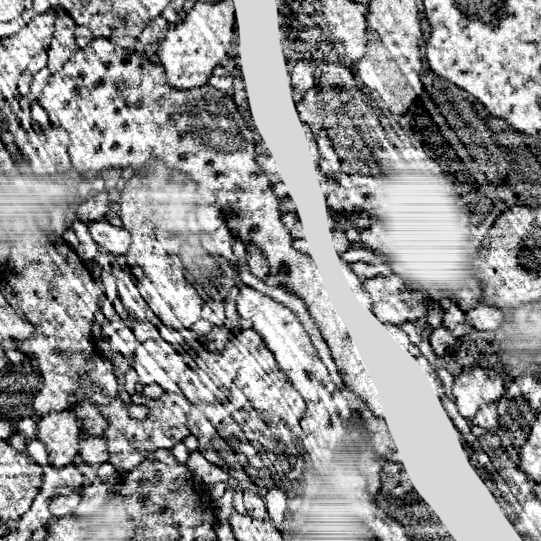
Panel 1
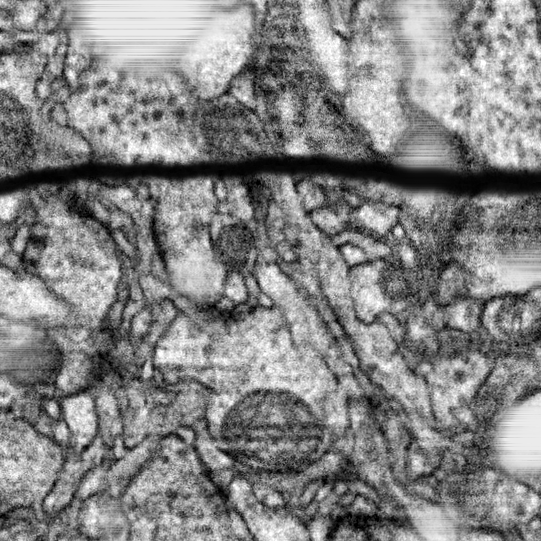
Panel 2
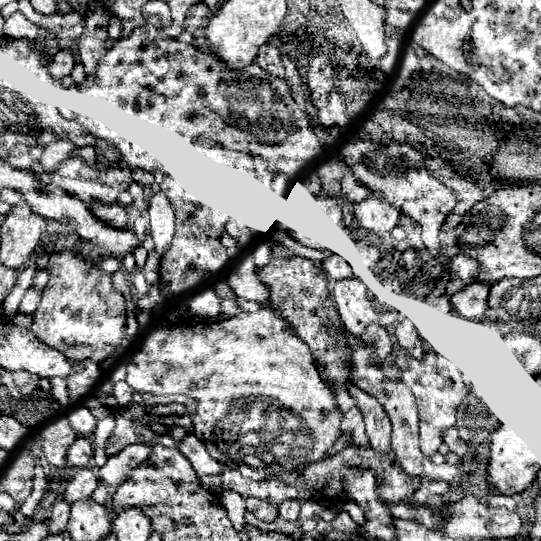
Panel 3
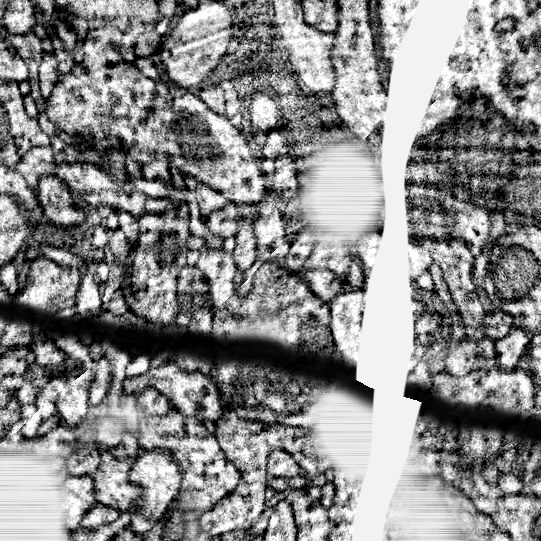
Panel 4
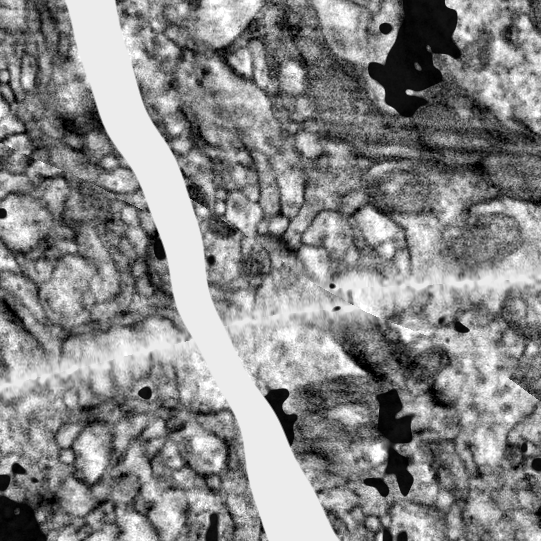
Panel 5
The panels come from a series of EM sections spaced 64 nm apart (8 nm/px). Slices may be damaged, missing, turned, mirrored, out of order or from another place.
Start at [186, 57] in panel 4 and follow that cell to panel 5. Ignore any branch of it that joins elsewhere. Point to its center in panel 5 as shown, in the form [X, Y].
[232, 3]

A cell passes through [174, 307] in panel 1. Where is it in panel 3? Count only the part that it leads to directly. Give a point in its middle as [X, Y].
[189, 273]

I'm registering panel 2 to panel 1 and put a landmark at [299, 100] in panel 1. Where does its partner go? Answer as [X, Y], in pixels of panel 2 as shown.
[282, 133]

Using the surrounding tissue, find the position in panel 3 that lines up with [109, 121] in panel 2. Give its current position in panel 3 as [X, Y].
[125, 100]

